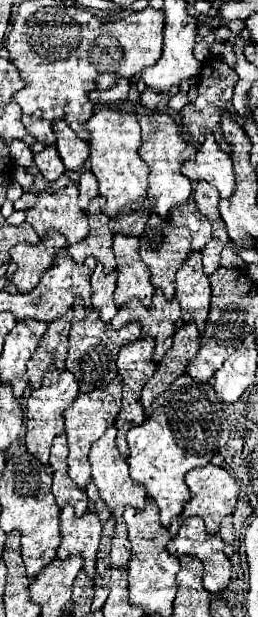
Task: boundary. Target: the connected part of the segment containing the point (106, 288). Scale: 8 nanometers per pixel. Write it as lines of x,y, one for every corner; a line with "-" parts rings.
99,264
95,266
95,270
91,274
91,288
93,288
91,302
93,302
93,308
99,312
99,316
103,316
103,322
109,322
117,312
117,304
113,298
115,282
117,282
115,270
105,274
103,266
99,266

